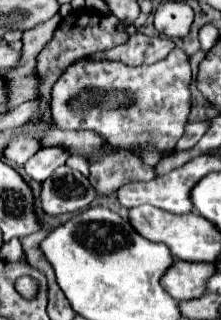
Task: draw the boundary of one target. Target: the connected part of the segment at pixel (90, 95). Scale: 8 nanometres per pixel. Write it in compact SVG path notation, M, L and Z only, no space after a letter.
M174 48L164 60L150 64L150 66L126 66L122 62L92 62L92 60L78 60L66 68L60 80L52 88L52 118L56 120L58 128L72 128L72 130L92 130L100 132L110 146L124 146L140 144L140 142L154 142L158 148L176 148L176 142L182 138L184 126L190 114L190 90L188 84L192 82L190 72L190 58L184 50Z

